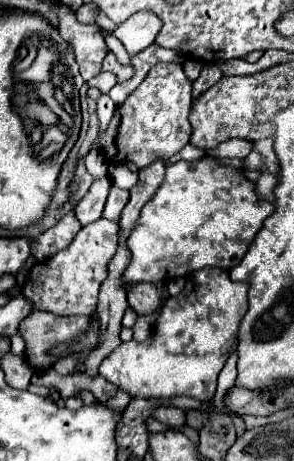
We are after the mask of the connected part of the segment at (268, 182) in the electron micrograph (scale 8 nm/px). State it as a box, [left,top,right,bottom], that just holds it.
[256,172,277,203]

